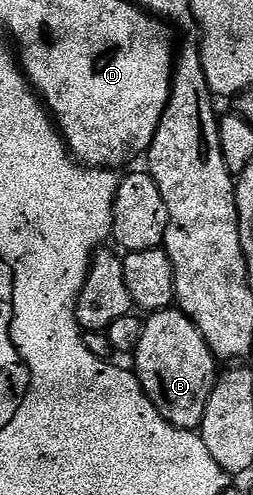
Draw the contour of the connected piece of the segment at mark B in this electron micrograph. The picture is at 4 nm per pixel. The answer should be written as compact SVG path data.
M176 308L152 311L144 319L143 336L139 340L139 348L135 355L135 373L141 383L143 392L155 404L155 408L165 419L181 430L196 431L203 420L203 412L207 412L207 400L213 391L213 384L219 377L218 359L213 357L208 344L203 340L199 328L193 321Z

